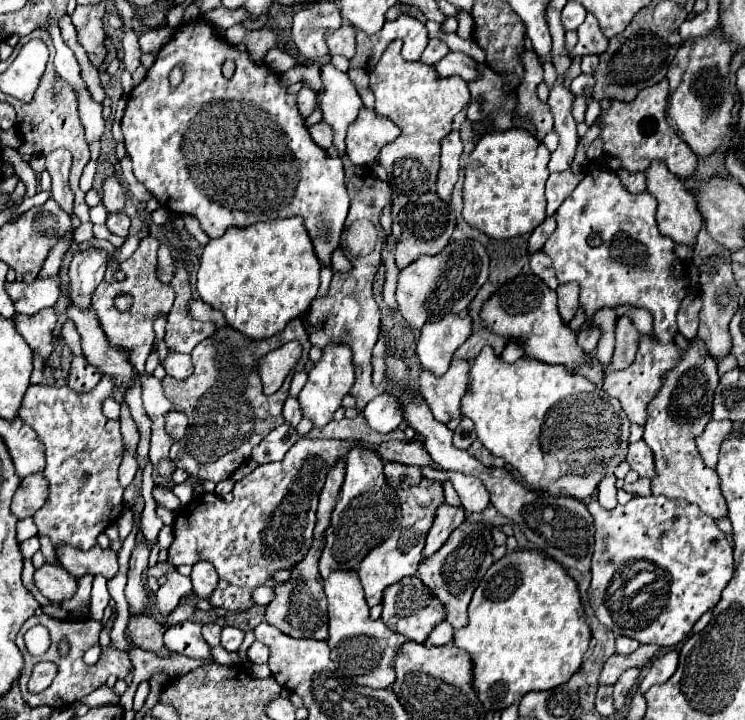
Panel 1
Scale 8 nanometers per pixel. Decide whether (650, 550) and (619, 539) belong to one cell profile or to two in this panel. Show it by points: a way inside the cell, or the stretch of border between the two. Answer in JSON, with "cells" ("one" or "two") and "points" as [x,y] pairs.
{"cells":"one","points":[[634,537]]}

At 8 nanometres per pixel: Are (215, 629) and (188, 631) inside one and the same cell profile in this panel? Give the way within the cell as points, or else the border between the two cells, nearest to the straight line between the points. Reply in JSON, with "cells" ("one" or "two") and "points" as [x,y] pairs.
{"cells":"two","points":[[202,625],[203,638],[210,647]]}

